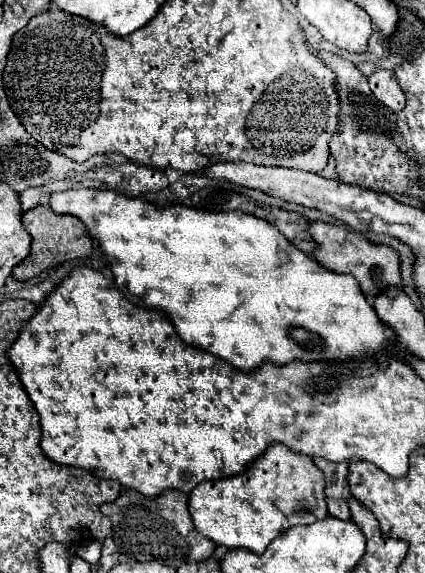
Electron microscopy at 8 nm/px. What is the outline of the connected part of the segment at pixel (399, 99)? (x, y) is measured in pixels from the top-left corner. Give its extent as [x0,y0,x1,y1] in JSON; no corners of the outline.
[369,68,405,110]

